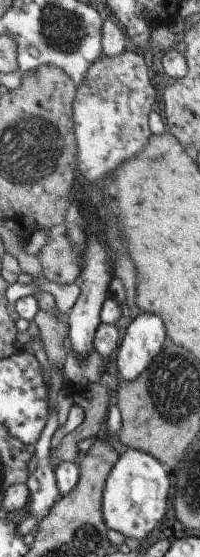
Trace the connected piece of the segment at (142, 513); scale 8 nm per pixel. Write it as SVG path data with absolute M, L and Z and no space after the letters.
M123 448L119 461L106 480L103 492L102 512L106 528L122 534L125 538L145 538L165 514L172 472L165 472L161 462L145 452Z

